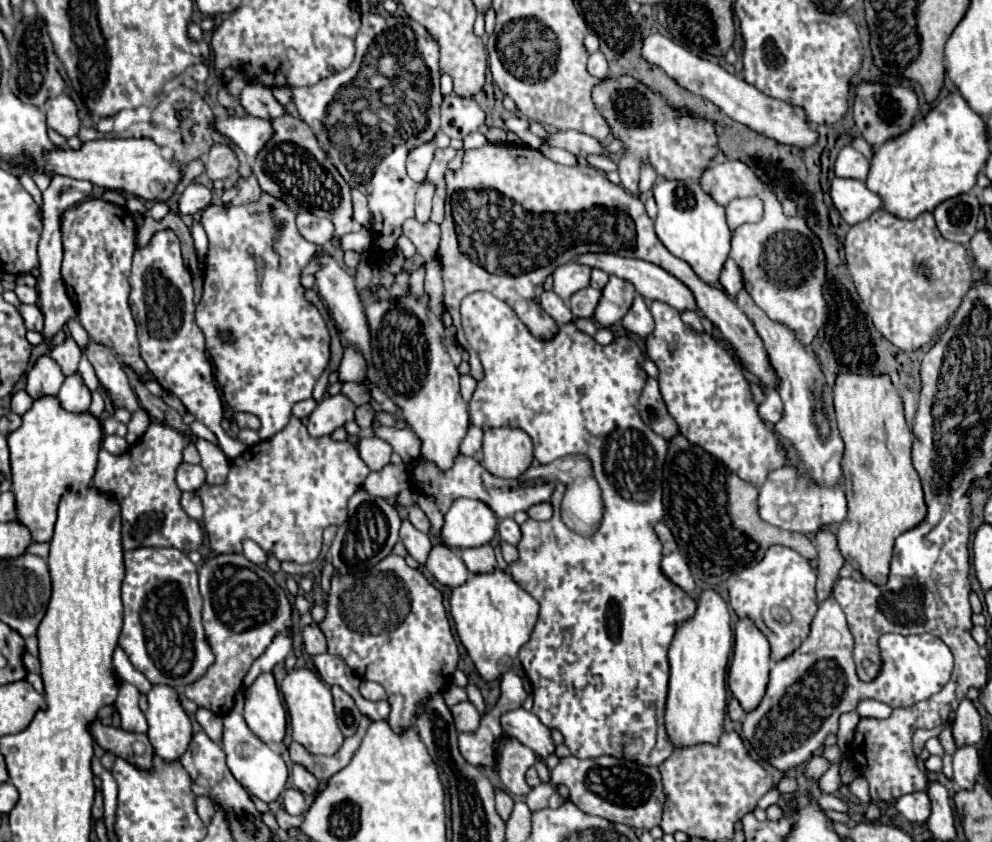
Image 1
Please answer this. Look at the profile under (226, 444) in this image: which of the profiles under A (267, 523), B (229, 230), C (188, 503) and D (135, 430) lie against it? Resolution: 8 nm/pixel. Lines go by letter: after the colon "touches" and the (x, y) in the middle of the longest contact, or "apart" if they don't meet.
A: touches (239, 455)
B: touches (208, 356)
C: apart
D: apart

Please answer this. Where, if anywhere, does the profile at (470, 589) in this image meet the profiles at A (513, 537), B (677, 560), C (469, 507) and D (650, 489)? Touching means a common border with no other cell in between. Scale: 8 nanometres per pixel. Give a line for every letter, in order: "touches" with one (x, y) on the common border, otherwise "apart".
A: apart
B: apart
C: apart
D: touches (534, 599)

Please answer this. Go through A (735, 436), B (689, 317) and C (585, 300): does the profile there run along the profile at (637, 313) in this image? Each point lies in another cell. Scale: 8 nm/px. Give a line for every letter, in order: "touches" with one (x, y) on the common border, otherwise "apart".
A: touches (652, 319)
B: apart
C: apart

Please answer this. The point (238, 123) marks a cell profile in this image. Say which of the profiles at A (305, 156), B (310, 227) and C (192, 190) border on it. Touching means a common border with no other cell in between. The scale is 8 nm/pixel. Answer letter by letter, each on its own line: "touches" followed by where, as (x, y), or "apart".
A: touches (266, 142)
B: apart
C: apart

